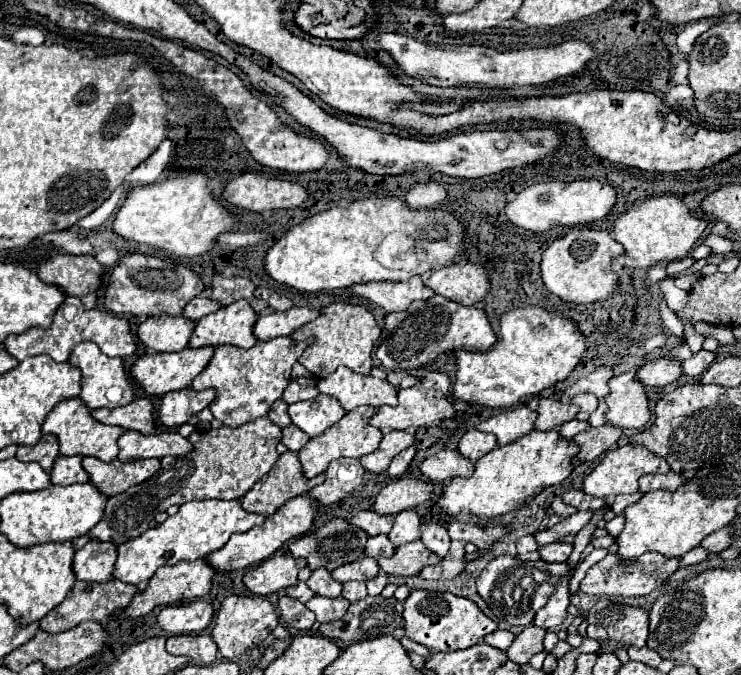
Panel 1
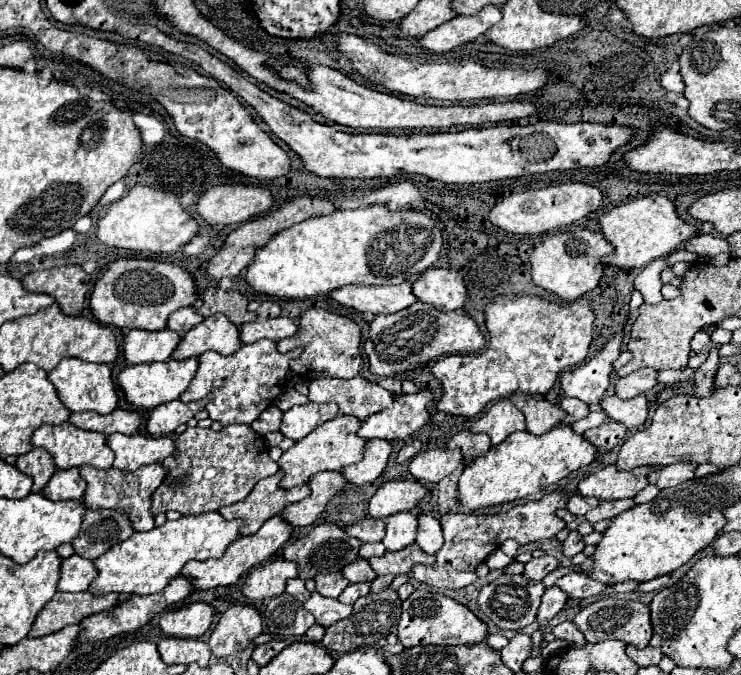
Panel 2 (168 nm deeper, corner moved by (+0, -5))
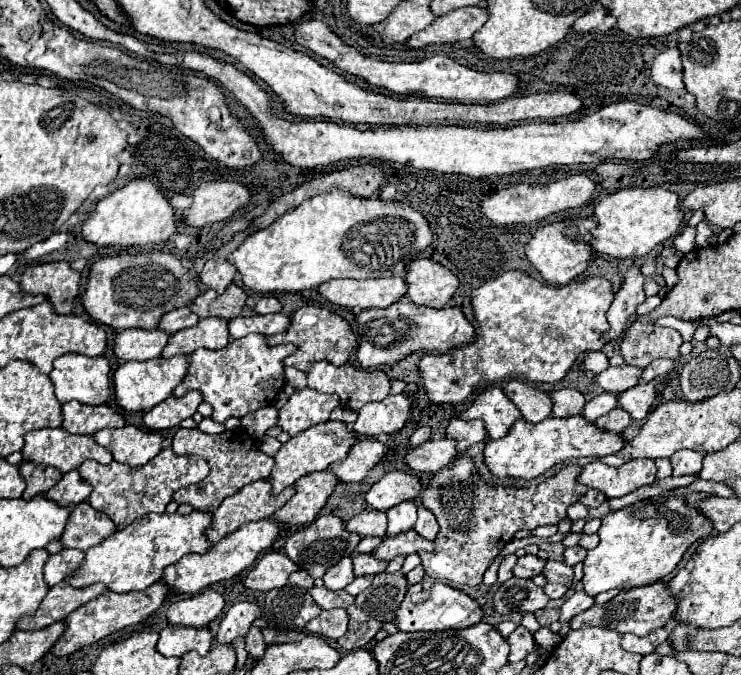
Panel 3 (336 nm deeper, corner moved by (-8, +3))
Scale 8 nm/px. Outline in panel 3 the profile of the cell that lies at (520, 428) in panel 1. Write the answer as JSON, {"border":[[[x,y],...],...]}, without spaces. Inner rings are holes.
{"border":[[[486,388],[480,394],[476,394],[466,408],[458,414],[462,420],[474,420],[480,418],[486,426],[486,432],[490,438],[502,438],[506,436],[508,428],[514,420],[522,418],[520,410],[508,402],[508,396],[500,388]]]}

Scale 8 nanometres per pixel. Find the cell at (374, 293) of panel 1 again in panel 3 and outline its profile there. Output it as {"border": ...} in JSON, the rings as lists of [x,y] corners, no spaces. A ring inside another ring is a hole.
{"border":[[[404,278],[330,280],[318,292],[328,302],[344,308],[386,308],[404,296]]]}

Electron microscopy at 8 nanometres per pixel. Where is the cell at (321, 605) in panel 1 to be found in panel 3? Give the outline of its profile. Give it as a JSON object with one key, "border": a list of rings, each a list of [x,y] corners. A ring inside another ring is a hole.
{"border":[[[314,586],[310,588],[310,594],[314,598],[314,602],[322,608],[322,610],[332,610],[332,608],[348,608],[354,602],[354,596],[350,596],[348,592],[340,590],[340,592],[332,592],[326,586]]]}

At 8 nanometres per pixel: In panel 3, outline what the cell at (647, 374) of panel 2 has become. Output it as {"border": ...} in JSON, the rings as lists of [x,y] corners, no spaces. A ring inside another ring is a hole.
{"border":[[[622,364],[618,368],[606,368],[604,372],[594,376],[594,384],[606,392],[624,392],[640,382],[640,368]]]}

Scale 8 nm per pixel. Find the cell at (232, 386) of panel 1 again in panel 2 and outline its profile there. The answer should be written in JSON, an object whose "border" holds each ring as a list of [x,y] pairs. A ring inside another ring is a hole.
{"border":[[[272,340],[246,344],[230,356],[222,356],[218,352],[204,352],[202,356],[198,356],[200,362],[198,372],[192,378],[186,392],[180,396],[180,400],[194,402],[194,400],[208,398],[210,404],[206,406],[206,410],[210,412],[210,418],[218,420],[222,426],[236,424],[236,422],[252,424],[284,392],[288,364],[292,358],[298,358],[300,354],[302,348],[282,354],[276,350],[276,342]]]}

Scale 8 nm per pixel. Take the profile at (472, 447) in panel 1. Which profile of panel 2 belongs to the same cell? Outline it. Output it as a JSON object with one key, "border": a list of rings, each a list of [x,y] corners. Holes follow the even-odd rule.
{"border":[[[464,430],[448,440],[448,448],[458,448],[466,460],[474,460],[478,456],[488,454],[492,444],[486,434],[474,434],[470,430]]]}

